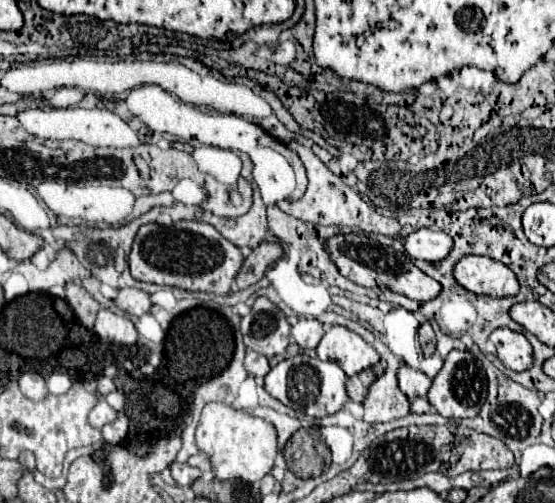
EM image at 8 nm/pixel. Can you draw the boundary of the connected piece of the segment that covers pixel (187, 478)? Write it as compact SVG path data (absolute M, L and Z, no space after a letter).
M173 461L173 463L169 465L169 469L171 469L171 475L173 475L175 483L181 485L181 487L189 487L197 477L201 477L201 471L199 471L197 467L187 465L187 463Z

